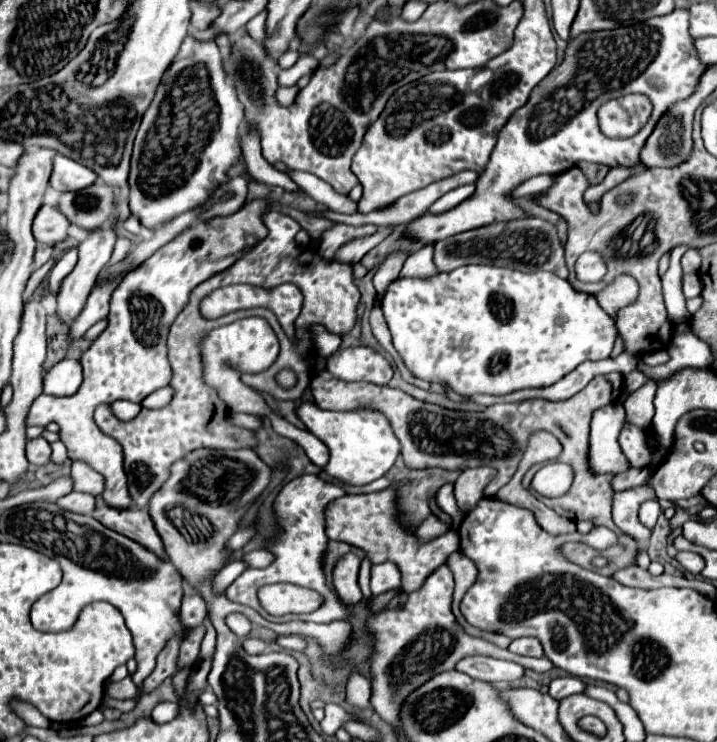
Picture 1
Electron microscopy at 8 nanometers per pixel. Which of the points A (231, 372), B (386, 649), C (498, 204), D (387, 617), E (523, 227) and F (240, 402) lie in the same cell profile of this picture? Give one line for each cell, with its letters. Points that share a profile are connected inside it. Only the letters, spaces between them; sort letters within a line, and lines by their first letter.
A F
B D
C
E

